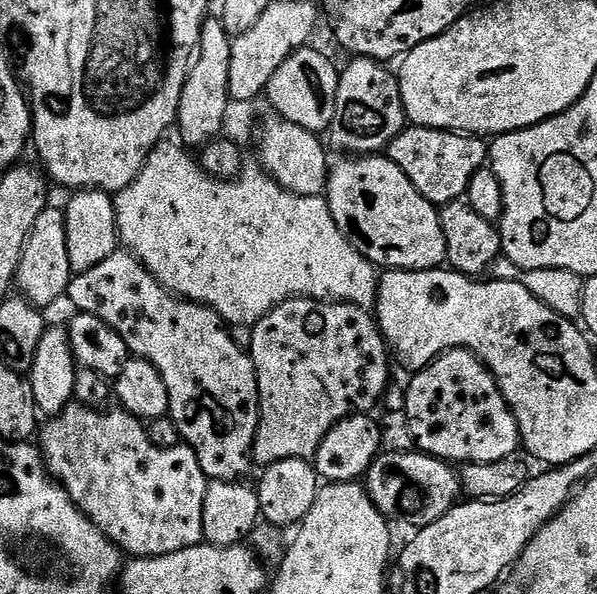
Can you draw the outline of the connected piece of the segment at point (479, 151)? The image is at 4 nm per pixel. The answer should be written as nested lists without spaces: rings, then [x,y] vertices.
[[[407,125],[388,148],[388,157],[416,185],[416,189],[432,204],[457,203],[465,196],[472,177],[488,163],[488,143],[485,138],[461,131],[441,131],[431,127]]]

